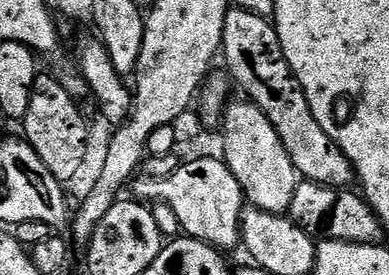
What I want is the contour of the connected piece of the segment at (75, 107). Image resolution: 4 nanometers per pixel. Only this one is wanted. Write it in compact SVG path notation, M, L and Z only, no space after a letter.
M47 71L40 72L33 83L33 95L29 99L29 111L22 119L22 136L28 145L37 151L41 163L61 182L72 178L80 168L81 159L85 156L88 119L83 118L80 102L65 91L62 80L57 76L50 77Z

